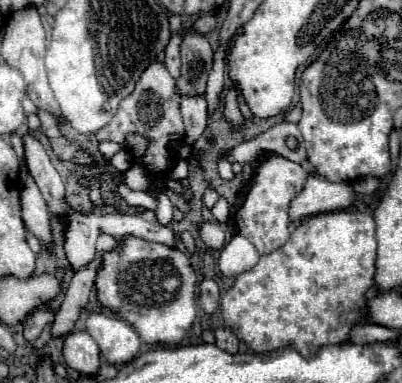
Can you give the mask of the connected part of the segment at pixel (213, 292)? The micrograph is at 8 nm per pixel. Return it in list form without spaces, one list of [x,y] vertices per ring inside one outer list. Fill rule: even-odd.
[[[204,279],[200,283],[200,309],[208,315],[212,315],[220,301],[220,289],[214,279]]]

